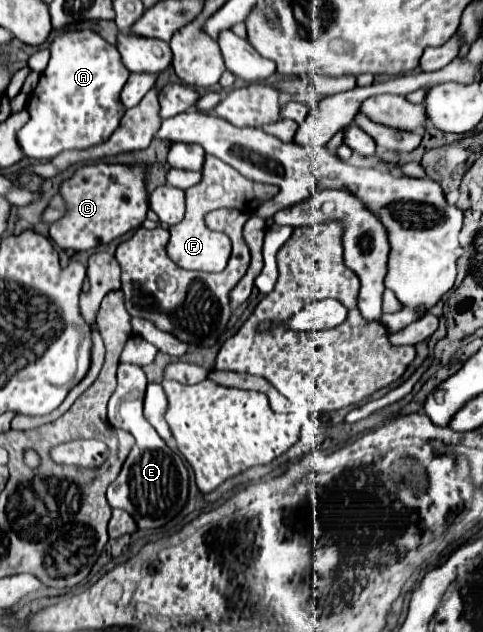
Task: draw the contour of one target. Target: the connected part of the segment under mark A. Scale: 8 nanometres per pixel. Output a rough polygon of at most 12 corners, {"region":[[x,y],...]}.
{"region":[[64,30],[26,104],[24,154],[102,144],[130,70],[100,34]]}

